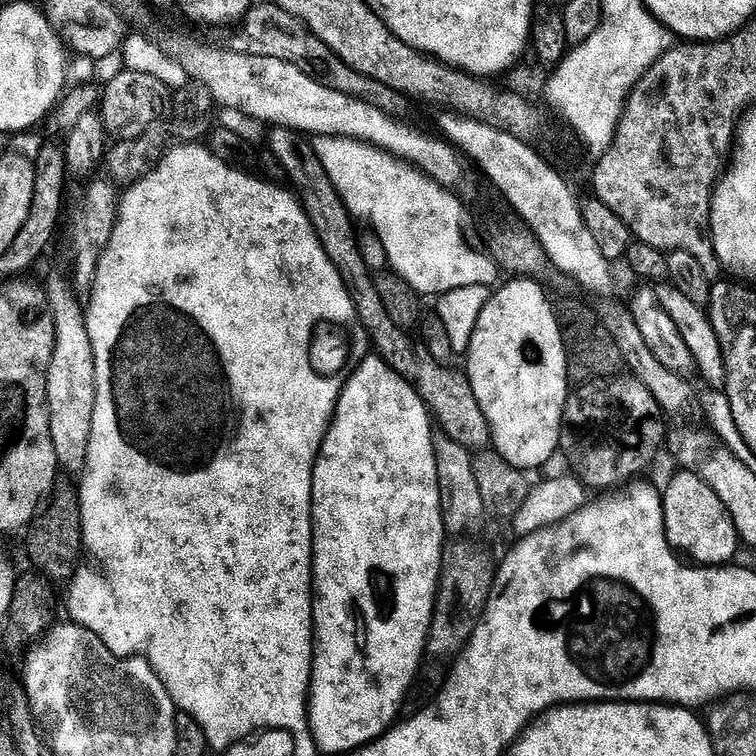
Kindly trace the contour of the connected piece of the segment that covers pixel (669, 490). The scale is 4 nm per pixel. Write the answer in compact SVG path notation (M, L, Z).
M680 470L677 473L677 476L662 488L664 537L677 553L683 554L697 565L731 565L735 561L732 559L735 558L736 551L742 548L742 541L726 506L701 476L691 470Z

